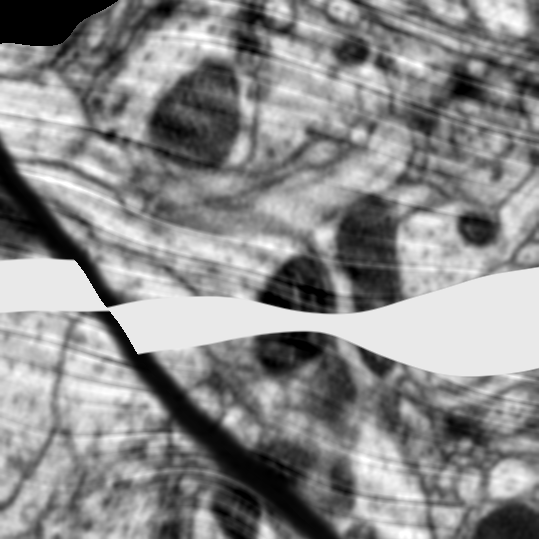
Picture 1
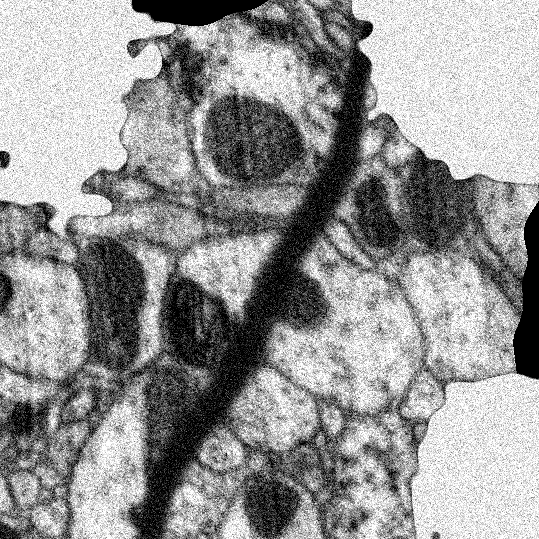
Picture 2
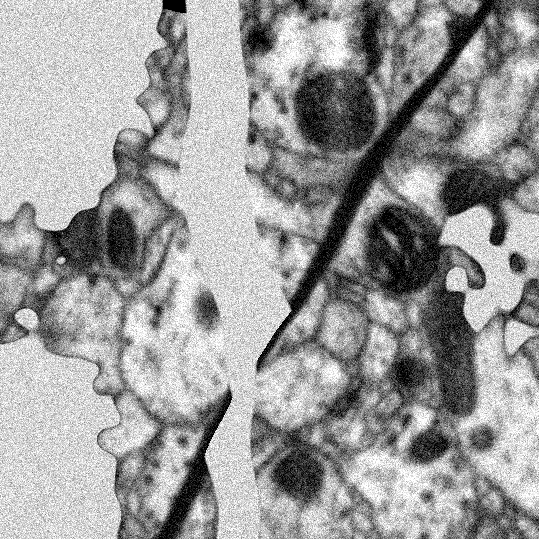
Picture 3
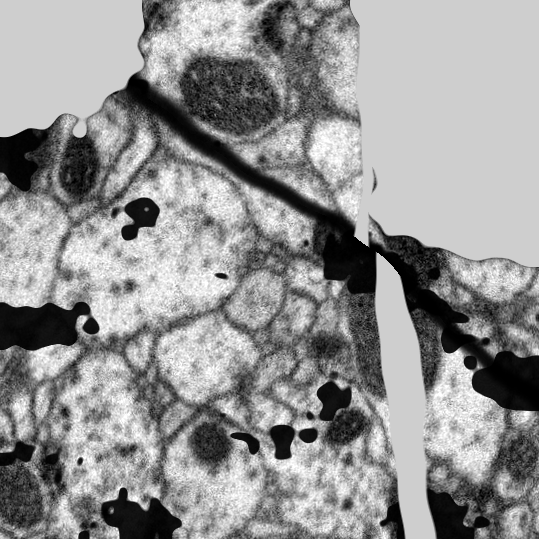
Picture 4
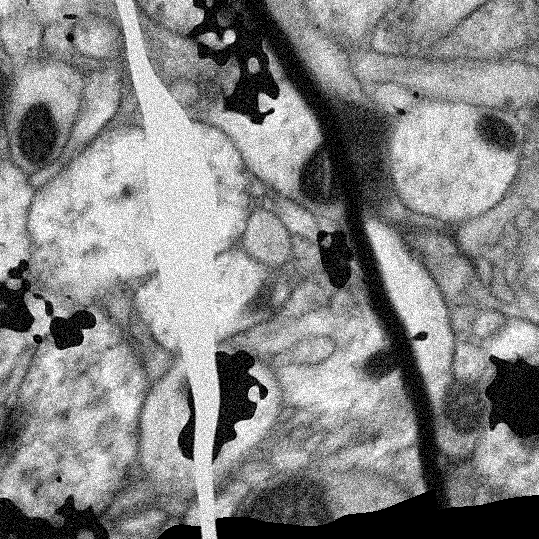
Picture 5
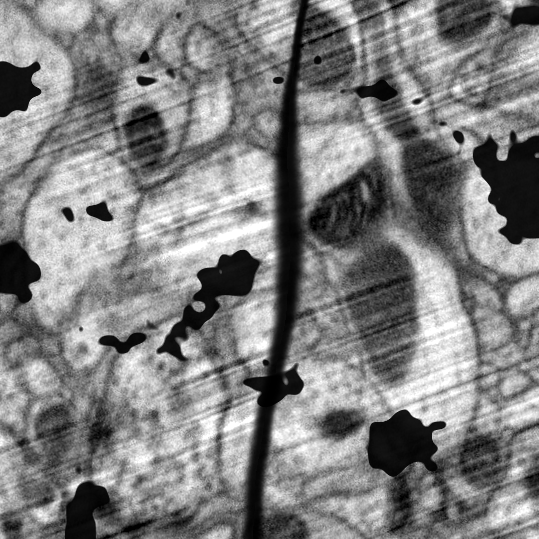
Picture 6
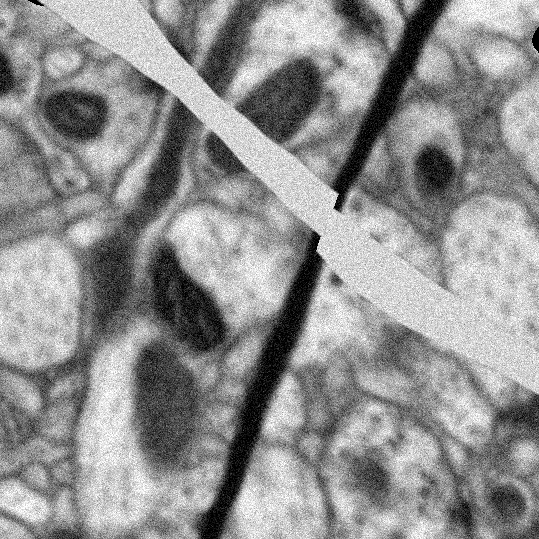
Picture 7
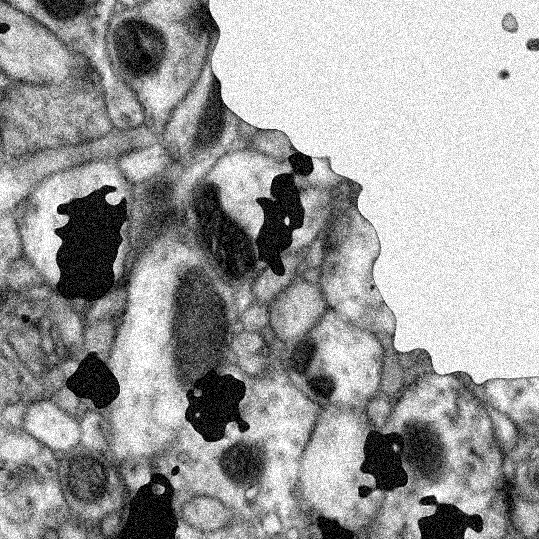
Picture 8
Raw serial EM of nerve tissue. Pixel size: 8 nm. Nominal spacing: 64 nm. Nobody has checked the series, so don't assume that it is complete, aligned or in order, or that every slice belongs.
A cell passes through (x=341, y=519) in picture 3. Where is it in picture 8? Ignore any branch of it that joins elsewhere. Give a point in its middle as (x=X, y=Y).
(x=341, y=474)

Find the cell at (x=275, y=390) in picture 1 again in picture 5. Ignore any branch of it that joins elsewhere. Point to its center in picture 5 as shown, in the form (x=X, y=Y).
(x=295, y=219)

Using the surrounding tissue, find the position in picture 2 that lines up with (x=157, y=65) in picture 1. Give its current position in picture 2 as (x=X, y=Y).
(x=280, y=79)

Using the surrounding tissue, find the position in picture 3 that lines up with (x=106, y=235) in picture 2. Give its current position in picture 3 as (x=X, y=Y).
(x=473, y=163)

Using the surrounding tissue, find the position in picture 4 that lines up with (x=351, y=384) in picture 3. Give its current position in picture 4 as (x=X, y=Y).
(x=254, y=359)

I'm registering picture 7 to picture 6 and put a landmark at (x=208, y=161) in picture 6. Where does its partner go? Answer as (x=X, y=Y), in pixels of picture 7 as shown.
(x=374, y=205)

